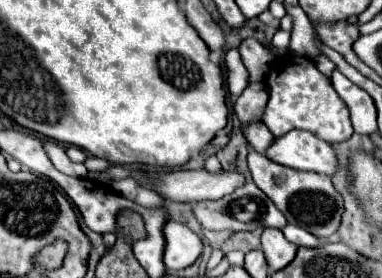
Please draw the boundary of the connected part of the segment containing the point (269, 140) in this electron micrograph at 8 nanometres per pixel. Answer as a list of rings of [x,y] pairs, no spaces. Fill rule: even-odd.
[[[257,122],[257,124],[249,124],[245,128],[245,138],[247,142],[259,152],[259,154],[265,154],[267,148],[275,142],[275,136],[267,130],[267,126],[263,122]]]

